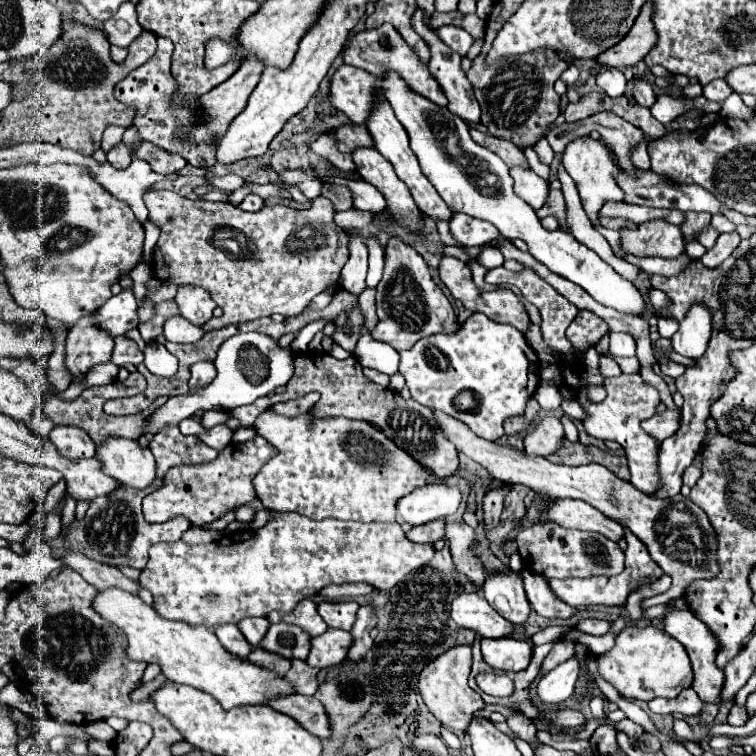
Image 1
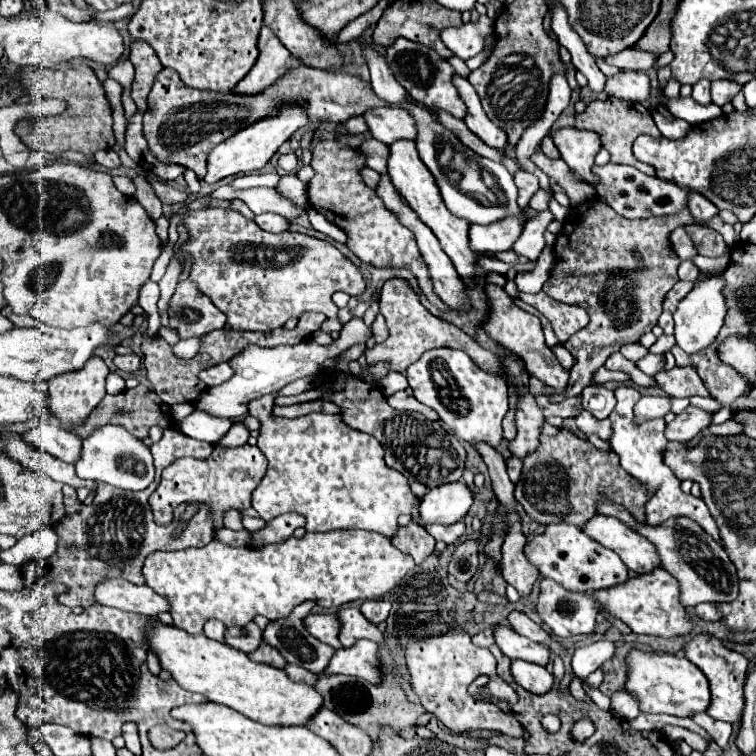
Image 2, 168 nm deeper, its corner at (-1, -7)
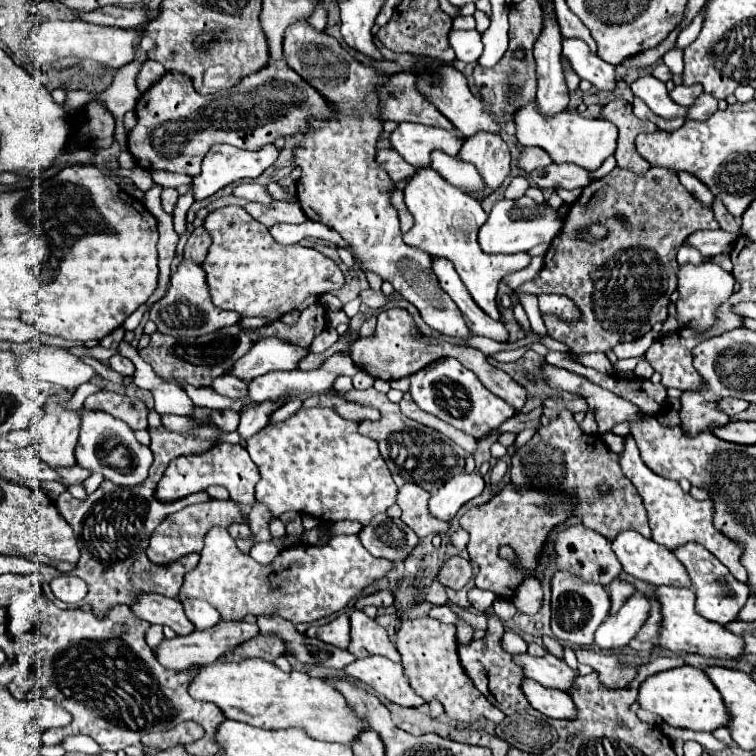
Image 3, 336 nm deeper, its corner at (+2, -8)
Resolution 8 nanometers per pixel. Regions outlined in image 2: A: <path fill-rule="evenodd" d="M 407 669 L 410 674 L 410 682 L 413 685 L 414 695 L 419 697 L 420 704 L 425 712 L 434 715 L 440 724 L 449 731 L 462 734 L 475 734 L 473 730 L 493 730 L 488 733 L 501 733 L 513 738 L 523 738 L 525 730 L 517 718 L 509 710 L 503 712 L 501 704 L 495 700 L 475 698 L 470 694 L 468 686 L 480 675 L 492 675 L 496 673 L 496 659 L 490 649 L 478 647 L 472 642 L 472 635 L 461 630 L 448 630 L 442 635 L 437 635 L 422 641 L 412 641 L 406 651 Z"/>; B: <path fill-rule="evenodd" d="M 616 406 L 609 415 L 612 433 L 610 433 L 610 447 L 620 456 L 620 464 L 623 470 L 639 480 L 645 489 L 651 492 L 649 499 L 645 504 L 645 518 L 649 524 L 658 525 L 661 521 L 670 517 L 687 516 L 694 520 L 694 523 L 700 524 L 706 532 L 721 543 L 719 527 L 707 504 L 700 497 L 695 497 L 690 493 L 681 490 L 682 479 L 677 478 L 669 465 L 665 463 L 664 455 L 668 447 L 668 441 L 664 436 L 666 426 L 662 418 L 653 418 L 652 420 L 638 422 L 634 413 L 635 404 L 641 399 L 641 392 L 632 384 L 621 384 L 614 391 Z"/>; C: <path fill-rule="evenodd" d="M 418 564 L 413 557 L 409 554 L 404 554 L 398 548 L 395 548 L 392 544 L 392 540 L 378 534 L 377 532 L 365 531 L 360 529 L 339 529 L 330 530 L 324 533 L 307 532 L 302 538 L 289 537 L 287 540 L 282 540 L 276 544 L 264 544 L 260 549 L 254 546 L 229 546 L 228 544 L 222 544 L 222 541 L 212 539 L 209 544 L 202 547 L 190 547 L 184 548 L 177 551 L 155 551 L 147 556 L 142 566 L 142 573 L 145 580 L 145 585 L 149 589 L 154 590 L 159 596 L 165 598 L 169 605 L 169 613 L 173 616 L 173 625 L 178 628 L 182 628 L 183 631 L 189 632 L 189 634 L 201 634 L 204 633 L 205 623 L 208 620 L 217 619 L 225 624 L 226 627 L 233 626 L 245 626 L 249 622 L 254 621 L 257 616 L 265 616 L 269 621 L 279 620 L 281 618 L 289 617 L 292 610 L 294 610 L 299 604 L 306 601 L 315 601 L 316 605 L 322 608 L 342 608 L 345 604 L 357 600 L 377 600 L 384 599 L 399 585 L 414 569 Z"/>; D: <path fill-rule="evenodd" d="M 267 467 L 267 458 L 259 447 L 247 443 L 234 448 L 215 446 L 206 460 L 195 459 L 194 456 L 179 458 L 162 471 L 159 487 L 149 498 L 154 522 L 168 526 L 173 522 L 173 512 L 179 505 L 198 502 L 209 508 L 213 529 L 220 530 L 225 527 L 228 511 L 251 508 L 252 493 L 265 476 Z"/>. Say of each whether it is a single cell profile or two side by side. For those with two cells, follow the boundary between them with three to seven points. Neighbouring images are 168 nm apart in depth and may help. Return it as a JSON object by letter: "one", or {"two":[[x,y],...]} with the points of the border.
{"A":"one","B":"one","C":"one","D":"one"}

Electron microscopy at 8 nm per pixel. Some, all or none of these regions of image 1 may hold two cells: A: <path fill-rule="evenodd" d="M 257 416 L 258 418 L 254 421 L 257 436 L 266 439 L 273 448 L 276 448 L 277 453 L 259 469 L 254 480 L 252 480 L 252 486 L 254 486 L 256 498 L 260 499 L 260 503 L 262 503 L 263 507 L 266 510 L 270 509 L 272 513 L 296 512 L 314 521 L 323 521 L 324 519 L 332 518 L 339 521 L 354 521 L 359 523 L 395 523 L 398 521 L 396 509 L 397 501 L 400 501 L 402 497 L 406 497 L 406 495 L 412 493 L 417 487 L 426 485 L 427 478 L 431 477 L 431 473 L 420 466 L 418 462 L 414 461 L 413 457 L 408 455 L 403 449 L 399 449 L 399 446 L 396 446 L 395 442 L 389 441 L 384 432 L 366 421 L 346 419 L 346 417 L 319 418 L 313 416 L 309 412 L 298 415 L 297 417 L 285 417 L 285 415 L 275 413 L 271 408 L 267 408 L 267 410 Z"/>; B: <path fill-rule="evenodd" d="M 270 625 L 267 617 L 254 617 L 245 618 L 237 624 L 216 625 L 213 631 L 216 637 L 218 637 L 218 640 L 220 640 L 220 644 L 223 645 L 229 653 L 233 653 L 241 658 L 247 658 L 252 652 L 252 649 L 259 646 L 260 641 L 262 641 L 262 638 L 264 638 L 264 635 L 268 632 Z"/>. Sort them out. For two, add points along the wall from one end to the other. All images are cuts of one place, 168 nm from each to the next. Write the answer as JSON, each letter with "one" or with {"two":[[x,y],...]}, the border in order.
{"A":"one","B":{"two":[[237,624],[237,628],[252,648]]}}

